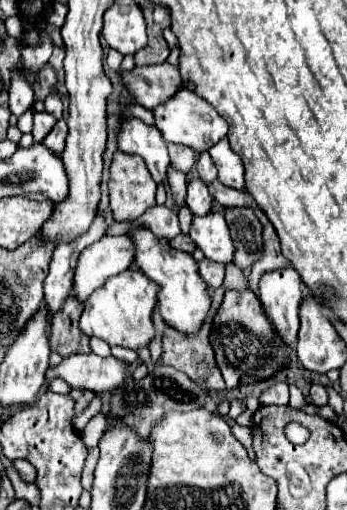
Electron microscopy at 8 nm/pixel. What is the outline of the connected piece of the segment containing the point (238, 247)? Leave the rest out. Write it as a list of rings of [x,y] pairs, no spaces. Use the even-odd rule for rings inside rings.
[[[227,208],[225,220],[231,230],[235,254],[233,264],[249,268],[263,256],[263,228],[251,208]]]

